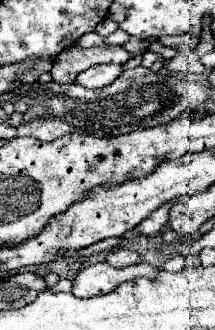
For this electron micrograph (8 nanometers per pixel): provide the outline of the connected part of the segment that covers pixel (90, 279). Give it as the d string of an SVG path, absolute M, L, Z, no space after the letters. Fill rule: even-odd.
M104 261L104 263L96 263L96 265L90 265L82 271L78 271L74 281L72 281L72 293L80 299L88 299L88 297L110 293L120 283L132 281L136 277L154 279L156 273L158 273L158 269L148 265L148 263L130 265L130 267L124 267L124 269L114 269Z

